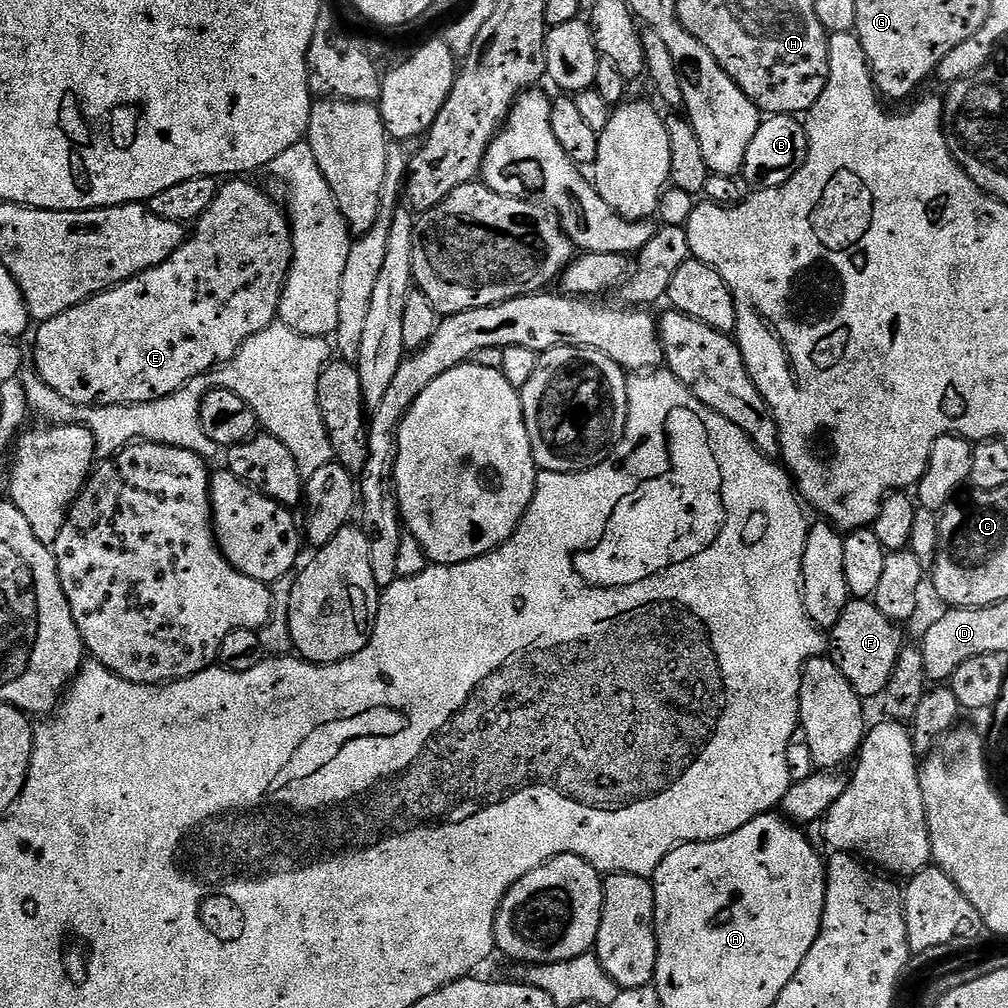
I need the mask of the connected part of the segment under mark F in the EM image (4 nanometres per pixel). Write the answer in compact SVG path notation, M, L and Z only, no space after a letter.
M849 599L846 610L842 610L842 618L830 630L828 652L830 659L846 674L846 682L854 686L861 698L868 696L883 697L886 682L890 682L890 674L894 674L894 662L898 662L900 653L906 647L901 625L894 624L871 599Z

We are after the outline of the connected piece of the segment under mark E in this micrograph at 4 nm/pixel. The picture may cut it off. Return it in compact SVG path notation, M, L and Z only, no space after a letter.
M232 178L221 183L210 210L206 210L206 214L202 214L199 220L195 221L184 244L178 250L174 250L174 254L170 254L170 258L166 258L166 262L122 282L117 288L108 288L105 292L90 297L86 302L58 314L58 318L43 321L37 327L40 329L36 332L36 346L31 349L36 372L41 376L42 382L46 382L47 386L56 390L62 398L68 399L73 404L114 406L115 404L154 402L158 398L166 398L170 394L174 394L179 388L186 386L186 382L190 382L190 378L198 378L202 374L211 372L213 368L229 364L234 358L234 354L238 354L240 347L250 338L254 338L254 334L277 323L284 280L292 265L292 226L288 223L285 209L277 201L276 205L258 185L251 184L248 180L251 179Z

